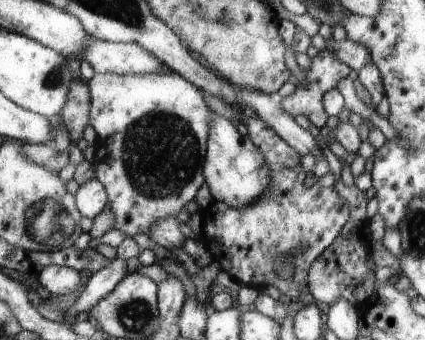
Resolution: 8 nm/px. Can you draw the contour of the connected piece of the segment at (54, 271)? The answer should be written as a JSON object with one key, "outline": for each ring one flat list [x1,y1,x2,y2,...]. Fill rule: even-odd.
{"outline":[[45,266,37,274,42,287,48,289,52,296,68,295,76,292,84,284,81,272,66,266]]}

